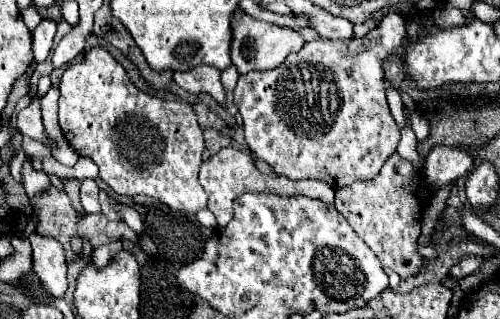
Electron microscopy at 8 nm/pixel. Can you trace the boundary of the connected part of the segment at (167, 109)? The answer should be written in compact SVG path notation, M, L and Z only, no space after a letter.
M94 45L82 61L72 63L60 81L58 119L64 137L82 157L92 159L100 169L100 179L118 195L134 197L148 195L174 211L198 213L206 207L206 193L198 181L202 153L206 149L196 113L186 101L164 103L158 97L146 95L128 79L124 67L102 47Z

